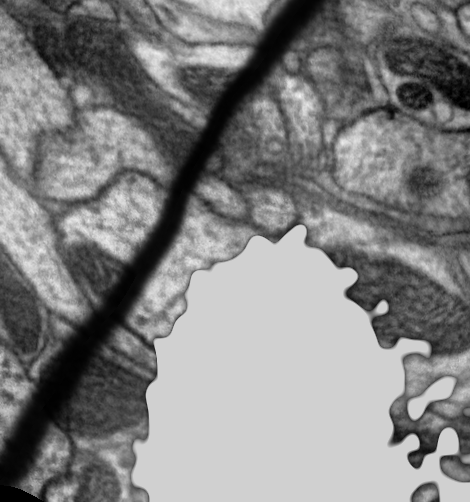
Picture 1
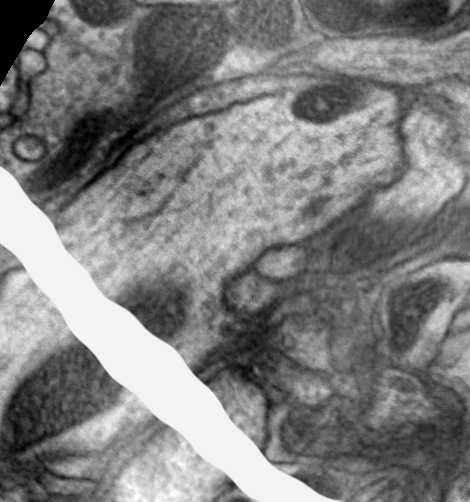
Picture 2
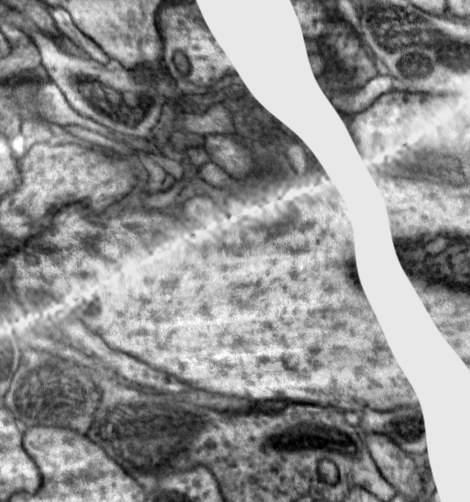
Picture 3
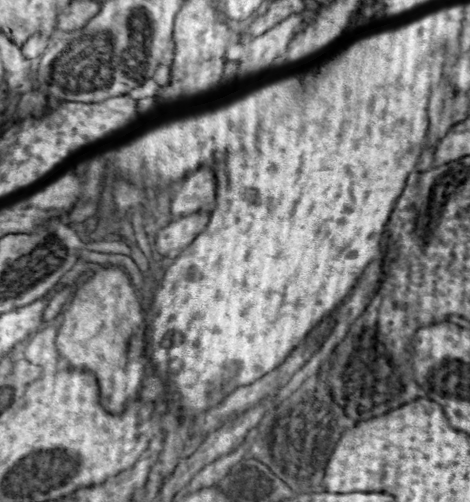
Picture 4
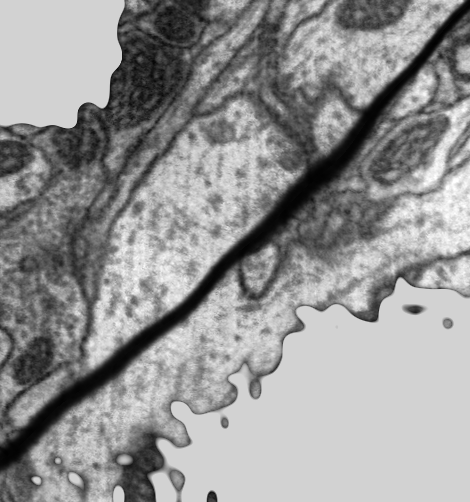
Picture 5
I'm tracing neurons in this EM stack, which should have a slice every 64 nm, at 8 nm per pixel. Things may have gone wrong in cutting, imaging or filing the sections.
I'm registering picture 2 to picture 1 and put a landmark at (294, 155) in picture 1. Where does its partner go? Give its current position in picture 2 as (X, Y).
(273, 351)

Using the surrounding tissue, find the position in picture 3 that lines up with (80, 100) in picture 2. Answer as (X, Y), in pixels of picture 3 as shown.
(262, 464)

